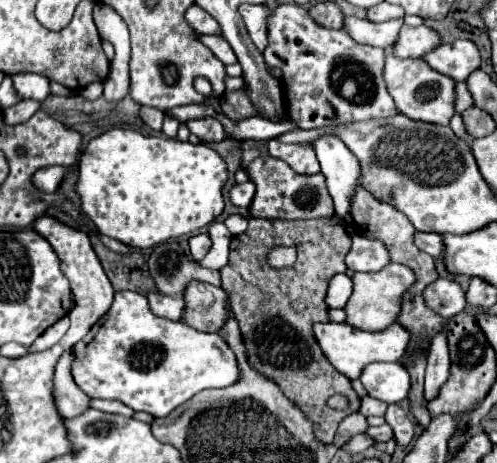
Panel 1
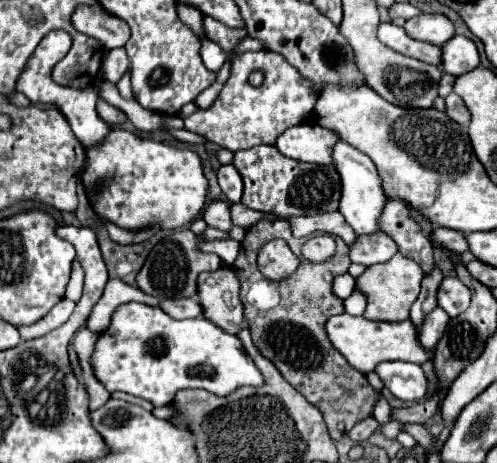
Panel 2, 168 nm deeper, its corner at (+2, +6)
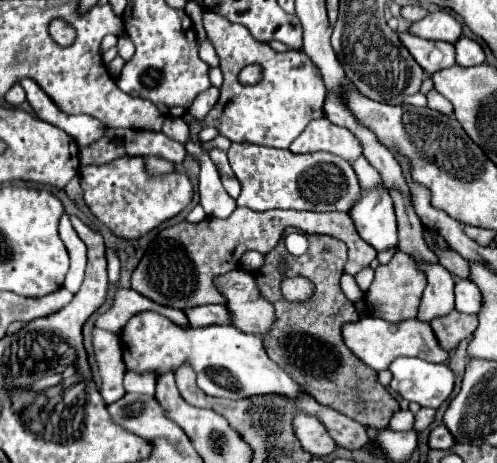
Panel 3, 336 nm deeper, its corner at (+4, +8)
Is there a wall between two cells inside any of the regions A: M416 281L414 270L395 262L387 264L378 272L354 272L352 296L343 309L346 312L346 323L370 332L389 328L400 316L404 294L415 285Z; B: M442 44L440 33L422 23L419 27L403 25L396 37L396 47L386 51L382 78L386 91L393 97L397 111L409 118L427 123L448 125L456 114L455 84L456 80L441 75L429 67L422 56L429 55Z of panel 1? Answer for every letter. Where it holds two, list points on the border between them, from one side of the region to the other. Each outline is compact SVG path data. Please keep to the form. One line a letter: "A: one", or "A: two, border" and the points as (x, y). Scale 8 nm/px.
A: one
B: two, border (391, 50), (396, 55), (421, 59)

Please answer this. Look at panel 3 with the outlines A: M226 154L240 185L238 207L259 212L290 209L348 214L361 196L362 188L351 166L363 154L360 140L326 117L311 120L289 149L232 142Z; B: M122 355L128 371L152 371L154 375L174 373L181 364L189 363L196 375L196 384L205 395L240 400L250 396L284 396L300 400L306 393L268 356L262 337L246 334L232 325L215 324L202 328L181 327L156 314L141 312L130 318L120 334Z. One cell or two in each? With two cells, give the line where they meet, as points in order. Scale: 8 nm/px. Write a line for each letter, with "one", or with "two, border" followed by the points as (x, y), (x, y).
A: two, border (288, 150), (296, 153), (319, 150), (329, 151), (350, 163)
B: one

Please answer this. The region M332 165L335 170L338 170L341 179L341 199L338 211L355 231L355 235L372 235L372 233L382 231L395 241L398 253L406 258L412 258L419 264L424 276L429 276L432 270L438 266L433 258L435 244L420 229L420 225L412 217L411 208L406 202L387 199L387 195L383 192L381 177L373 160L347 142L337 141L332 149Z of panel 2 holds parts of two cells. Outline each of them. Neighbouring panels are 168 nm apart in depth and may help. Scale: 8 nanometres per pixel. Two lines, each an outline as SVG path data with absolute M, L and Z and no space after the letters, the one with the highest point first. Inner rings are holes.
M337 141L332 149L332 165L338 170L341 179L338 211L344 216L347 224L355 231L355 235L372 235L380 231L378 218L382 214L387 195L383 192L381 177L373 160L347 142Z
M387 199L382 214L379 215L378 225L380 231L395 241L398 253L419 264L424 276L429 276L438 266L433 258L435 244L420 229L406 202Z

